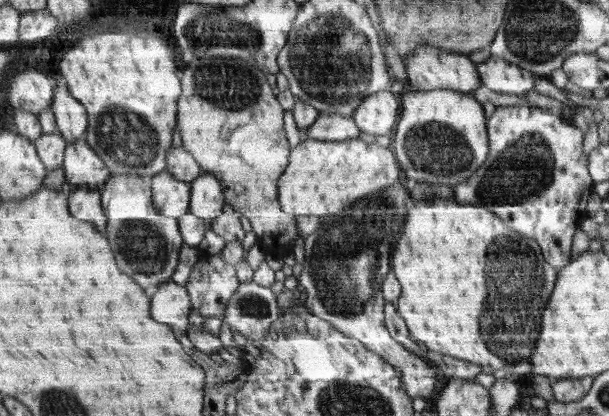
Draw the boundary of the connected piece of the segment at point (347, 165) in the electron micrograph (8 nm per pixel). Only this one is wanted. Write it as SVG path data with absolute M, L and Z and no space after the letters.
M302 139L292 149L290 162L281 175L279 201L289 215L334 216L347 213L353 203L393 187L401 179L401 166L392 147L380 147L376 142L367 143L363 139L343 141L321 141Z

